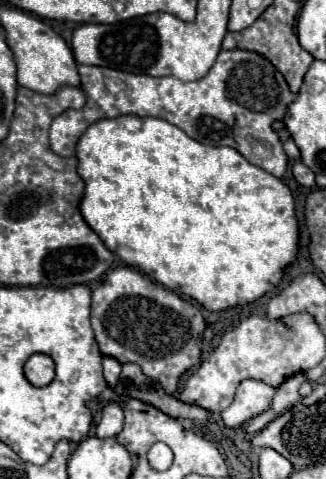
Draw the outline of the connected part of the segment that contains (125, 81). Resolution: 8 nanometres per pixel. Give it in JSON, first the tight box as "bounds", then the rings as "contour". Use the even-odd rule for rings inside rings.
{"bounds":[50,50,296,178],"contour":[[[222,50],[210,68],[210,72],[196,80],[196,82],[182,82],[174,76],[164,78],[152,78],[146,74],[128,74],[120,70],[100,68],[100,66],[78,66],[80,74],[80,88],[86,94],[86,104],[80,110],[66,110],[62,112],[50,126],[50,146],[58,156],[74,156],[74,146],[80,134],[96,120],[102,118],[116,118],[122,114],[138,114],[138,116],[156,116],[164,118],[170,124],[184,130],[190,138],[208,144],[208,146],[230,146],[238,150],[250,164],[270,172],[276,178],[282,178],[282,174],[288,168],[288,156],[282,150],[282,144],[278,140],[278,134],[272,130],[272,120],[284,118],[284,112],[288,104],[296,98],[284,80],[284,76],[258,52],[248,50]]]}

